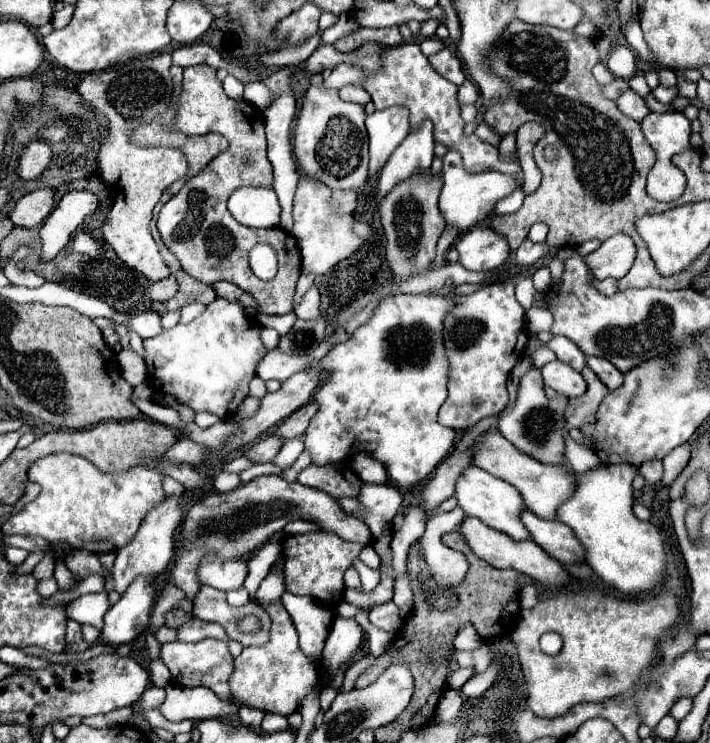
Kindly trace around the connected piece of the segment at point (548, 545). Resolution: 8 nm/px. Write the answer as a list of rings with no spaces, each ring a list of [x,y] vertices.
[[[522,510],[520,520],[530,532],[530,538],[552,558],[560,562],[578,562],[584,560],[584,548],[578,544],[578,538],[572,536],[570,528],[564,524],[558,524],[556,520],[544,520],[536,514]]]

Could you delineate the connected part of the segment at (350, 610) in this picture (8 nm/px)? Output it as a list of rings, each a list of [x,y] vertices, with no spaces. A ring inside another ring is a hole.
[[[340,602],[338,606],[336,606],[336,612],[340,614],[340,616],[344,616],[344,618],[354,618],[358,612],[368,612],[370,608],[358,608],[358,606],[354,606],[354,604],[348,604],[348,602]]]

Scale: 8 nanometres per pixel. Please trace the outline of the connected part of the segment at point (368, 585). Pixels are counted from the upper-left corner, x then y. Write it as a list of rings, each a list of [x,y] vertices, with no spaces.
[[[360,560],[354,562],[354,568],[356,568],[358,574],[360,574],[362,590],[364,590],[364,592],[372,592],[372,590],[376,588],[376,584],[380,582],[380,574],[378,574],[378,570],[372,570],[372,568],[364,566]]]

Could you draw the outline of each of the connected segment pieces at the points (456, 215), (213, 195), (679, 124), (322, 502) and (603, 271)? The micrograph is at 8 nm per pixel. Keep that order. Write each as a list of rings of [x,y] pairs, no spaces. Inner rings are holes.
[[[448,150],[444,156],[444,188],[440,194],[440,212],[446,222],[446,226],[452,226],[460,232],[466,232],[472,228],[476,222],[484,220],[490,216],[494,210],[494,204],[520,188],[520,182],[514,180],[512,176],[500,174],[500,172],[484,172],[484,174],[470,174],[464,170],[464,164],[460,160],[460,154],[454,150]]]
[[[198,64],[184,70],[178,112],[166,126],[186,136],[202,136],[208,132],[218,132],[228,138],[230,148],[228,152],[212,160],[194,178],[190,178],[184,184],[184,188],[162,206],[156,222],[162,242],[178,258],[186,274],[204,284],[212,284],[216,298],[240,302],[244,308],[252,310],[256,310],[254,304],[256,300],[260,314],[288,314],[292,310],[292,298],[300,276],[298,242],[294,240],[292,234],[288,234],[282,228],[242,226],[240,222],[234,220],[234,216],[226,208],[226,202],[236,188],[266,186],[266,180],[272,180],[270,162],[266,158],[266,136],[264,136],[262,114],[244,100],[228,98],[226,92],[222,90],[222,82],[216,78],[216,70],[208,64]],[[240,156],[242,162],[236,162],[240,160]],[[260,242],[270,244],[278,254],[278,274],[272,282],[260,282],[252,274],[248,264],[248,252],[252,250],[252,246]]]
[[[666,112],[666,114],[648,114],[642,120],[642,132],[646,136],[646,140],[650,142],[650,146],[656,150],[660,160],[670,160],[674,154],[684,152],[690,148],[690,122],[682,112]]]
[[[260,476],[226,494],[210,490],[190,508],[180,530],[182,550],[176,554],[170,576],[174,584],[186,592],[186,598],[192,600],[200,590],[198,566],[208,552],[218,554],[222,560],[240,560],[252,550],[258,550],[266,538],[282,530],[290,520],[298,518],[314,520],[316,524],[322,524],[322,530],[334,532],[348,542],[370,544],[370,532],[366,532],[366,524],[358,522],[354,516],[346,516],[336,500],[326,492],[300,482],[288,482],[282,476]]]
[[[616,234],[606,242],[602,242],[602,246],[596,252],[588,254],[584,260],[598,280],[604,280],[604,278],[618,280],[626,276],[628,270],[632,268],[636,260],[636,246],[630,236]]]

